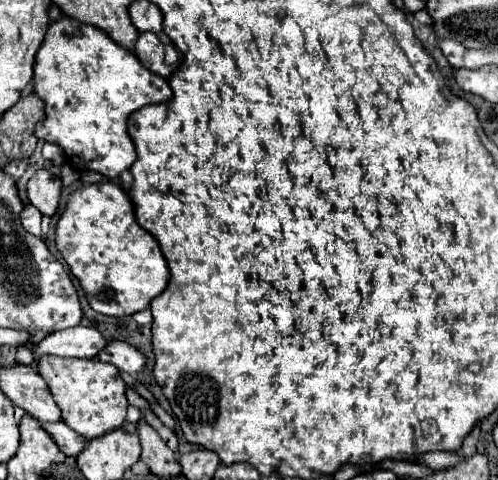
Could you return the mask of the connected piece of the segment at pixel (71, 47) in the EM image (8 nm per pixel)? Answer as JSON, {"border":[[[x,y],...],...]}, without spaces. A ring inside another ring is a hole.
{"border":[[[70,17],[50,23],[46,31],[34,63],[34,91],[46,103],[46,119],[36,125],[36,137],[60,145],[64,149],[66,161],[78,171],[98,171],[108,179],[128,171],[136,161],[136,149],[126,127],[130,113],[148,103],[162,103],[172,97],[168,81],[150,73],[134,53],[116,45],[104,31],[92,25],[82,25]]]}

